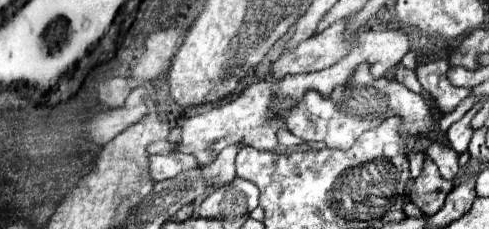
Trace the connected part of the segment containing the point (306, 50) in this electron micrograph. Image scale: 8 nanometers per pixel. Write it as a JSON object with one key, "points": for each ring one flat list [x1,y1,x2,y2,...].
{"points":[[337,21,329,29,309,37,309,41,303,41,293,57,279,57,273,63,273,77,283,77,285,73,309,73,333,65,333,61,349,49,349,41,353,39,343,39,343,29,345,21]]}

